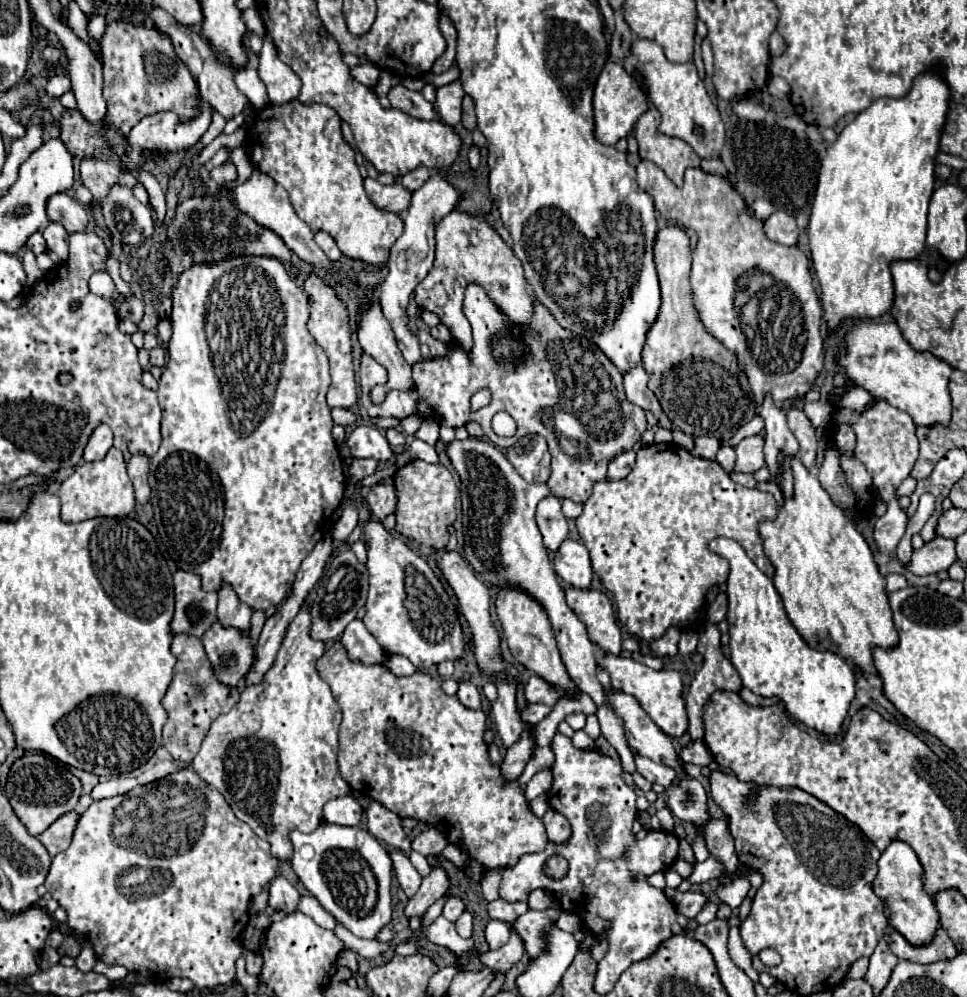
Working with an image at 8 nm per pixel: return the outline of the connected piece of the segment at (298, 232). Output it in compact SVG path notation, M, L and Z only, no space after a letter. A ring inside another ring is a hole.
M254 170L252 178L250 178L248 182L244 182L244 184L240 184L240 186L236 186L236 188L232 190L232 198L234 198L236 206L238 206L244 214L252 216L258 224L262 224L262 226L274 230L274 232L286 242L286 246L288 246L292 252L296 252L306 264L310 264L310 266L314 266L314 268L320 268L320 266L326 268L326 266L330 266L330 260L328 260L326 254L320 250L320 246L314 242L314 234L312 234L312 230L308 228L308 224L304 224L304 222L296 216L292 204L290 204L290 200L288 200L288 192L286 192L284 188L280 188L280 184L276 184L276 180L272 180L268 174L262 174L262 172L258 172L258 170Z

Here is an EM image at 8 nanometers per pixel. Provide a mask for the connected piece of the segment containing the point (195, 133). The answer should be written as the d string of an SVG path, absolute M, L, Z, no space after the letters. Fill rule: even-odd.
M202 104L202 114L190 122L180 122L180 118L174 112L158 112L146 116L128 134L128 146L120 162L122 168L128 168L128 172L136 172L142 164L148 162L148 156L152 154L166 156L170 152L180 152L186 150L188 146L194 146L200 140L200 136L208 130L210 118L212 118L212 108L208 104Z

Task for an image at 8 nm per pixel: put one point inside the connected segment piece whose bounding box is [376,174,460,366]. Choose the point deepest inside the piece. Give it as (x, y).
(411, 257)

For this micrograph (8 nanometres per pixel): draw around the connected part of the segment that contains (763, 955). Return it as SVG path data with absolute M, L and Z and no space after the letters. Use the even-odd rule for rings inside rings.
M771 948L764 949L760 952L759 958L762 963L768 967L773 967L781 962L781 956Z

